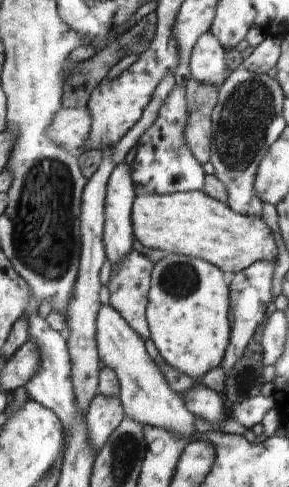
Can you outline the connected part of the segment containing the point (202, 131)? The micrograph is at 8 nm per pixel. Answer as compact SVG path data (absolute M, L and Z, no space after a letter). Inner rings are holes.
M189 78L189 108L193 108L193 120L189 121L189 148L197 152L197 160L207 164L211 159L212 110L219 99L219 88L215 84L201 84Z

